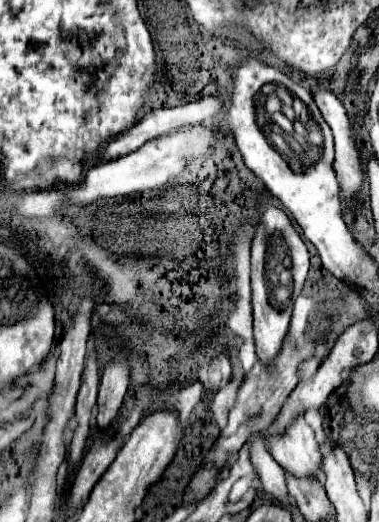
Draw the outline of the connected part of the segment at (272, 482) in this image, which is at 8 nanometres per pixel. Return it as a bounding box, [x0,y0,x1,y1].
[250,434,290,506]

